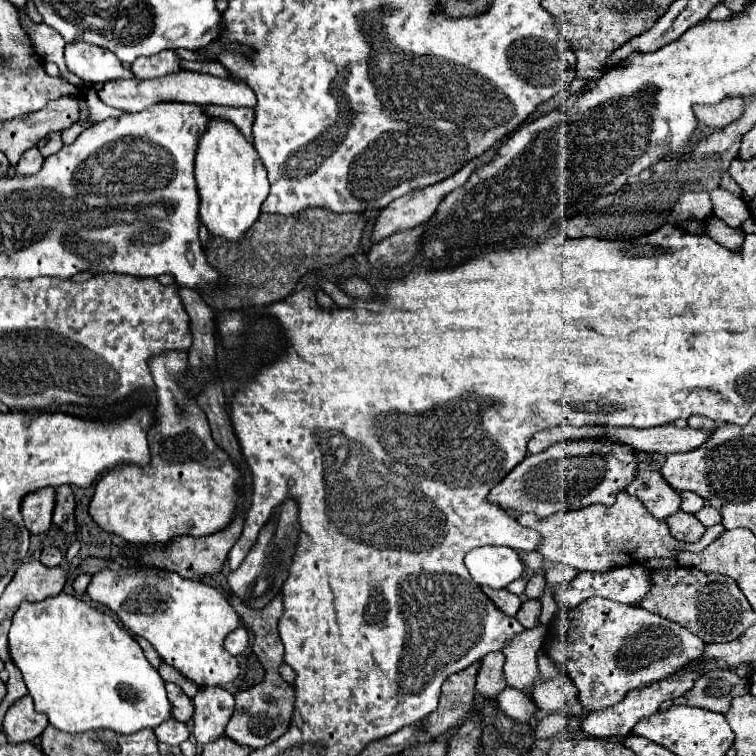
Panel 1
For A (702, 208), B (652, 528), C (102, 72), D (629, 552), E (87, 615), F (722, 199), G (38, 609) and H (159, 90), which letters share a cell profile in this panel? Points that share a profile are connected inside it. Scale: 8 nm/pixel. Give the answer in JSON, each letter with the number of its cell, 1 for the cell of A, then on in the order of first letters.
{"A":1,"B":2,"C":3,"D":2,"E":4,"F":5,"G":4,"H":6}

